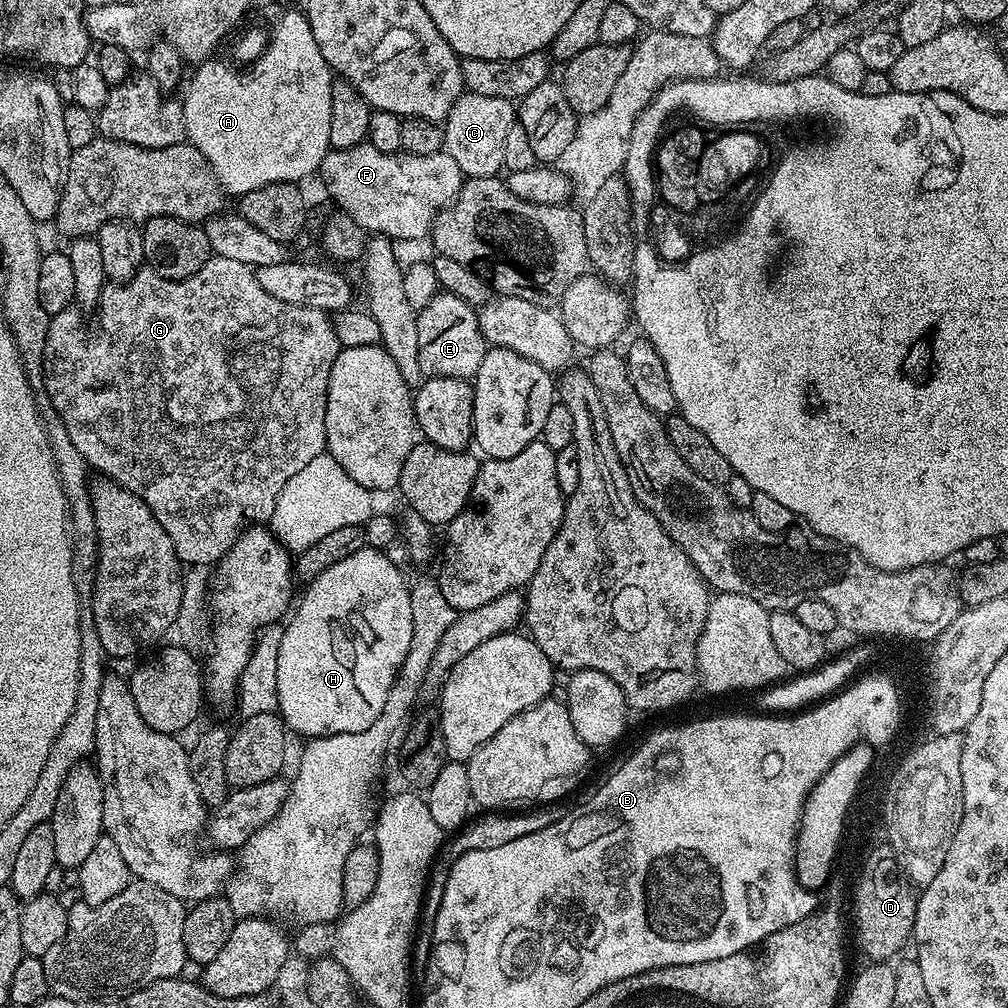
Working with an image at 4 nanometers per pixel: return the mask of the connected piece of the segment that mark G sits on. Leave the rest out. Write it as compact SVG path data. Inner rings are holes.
M215 254L208 259L206 266L202 266L202 270L198 270L198 274L185 280L167 280L145 266L133 280L105 283L102 300L108 304L128 304L128 313L119 312L116 308L102 313L100 329L93 336L84 329L75 311L59 312L49 319L48 345L44 351L42 372L48 396L56 407L53 408L55 415L60 417L70 434L70 442L78 446L78 454L82 454L89 466L95 471L97 468L107 479L146 502L154 518L158 518L162 530L170 534L170 542L174 542L181 565L215 566L240 536L246 524L244 516L249 516L252 522L271 521L278 494L282 494L282 486L286 486L286 482L290 482L290 478L294 478L294 474L298 474L298 470L304 469L312 459L325 455L327 386L331 367L341 351L336 325L329 313L317 308L294 306L274 298L274 294L266 294L259 275L249 265Z

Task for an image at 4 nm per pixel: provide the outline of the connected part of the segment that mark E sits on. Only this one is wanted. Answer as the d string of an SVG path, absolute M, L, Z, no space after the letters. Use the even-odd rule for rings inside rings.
M440 290L434 299L416 313L418 326L418 366L421 377L446 376L471 381L482 358L490 347L484 341L484 332L480 329L477 309L462 298Z

